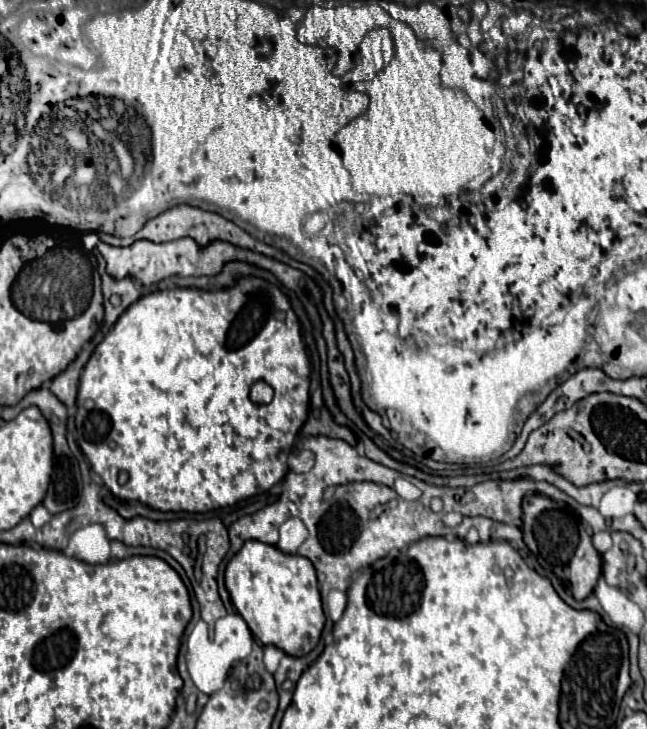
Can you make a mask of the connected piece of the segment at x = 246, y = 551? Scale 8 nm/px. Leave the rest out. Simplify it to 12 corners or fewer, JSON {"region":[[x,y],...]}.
{"region":[[248,540],[226,588],[264,646],[306,656],[324,628],[316,570]]}

